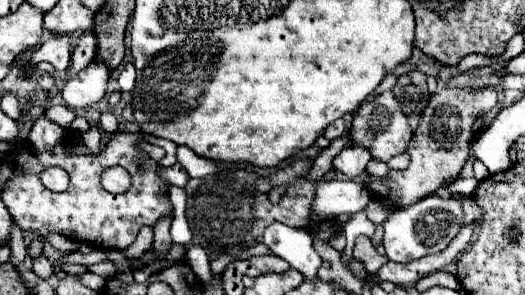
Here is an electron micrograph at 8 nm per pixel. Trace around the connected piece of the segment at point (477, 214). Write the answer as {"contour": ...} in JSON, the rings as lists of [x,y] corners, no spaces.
{"contour":[[[468,195],[468,197],[464,199],[464,203],[462,203],[462,209],[464,209],[464,221],[462,221],[462,225],[460,225],[460,227],[466,227],[466,225],[470,225],[472,221],[480,221],[480,217],[482,217],[482,211],[480,211],[480,209],[478,209],[478,205],[474,203],[472,195]]]}

